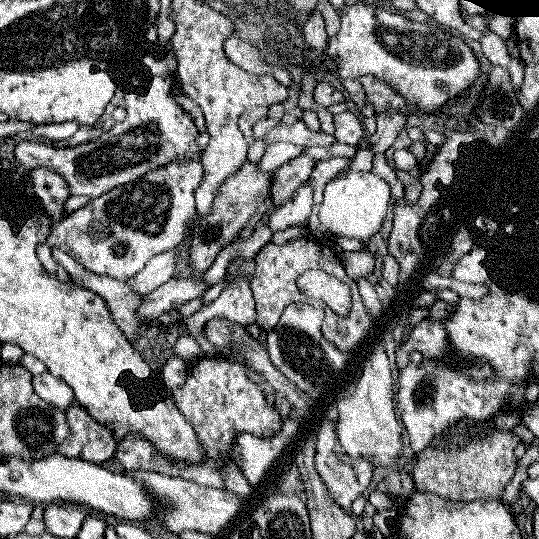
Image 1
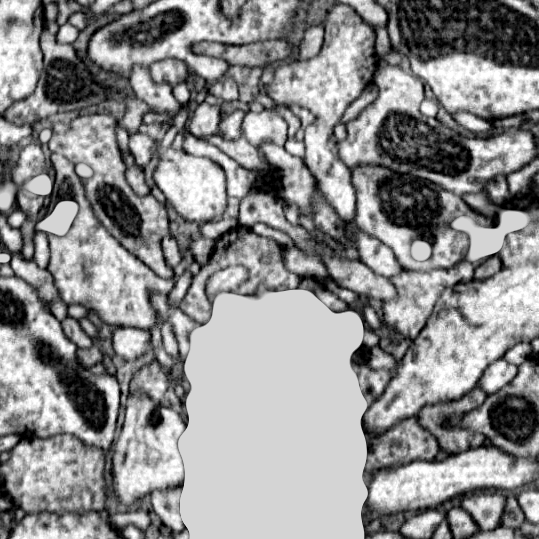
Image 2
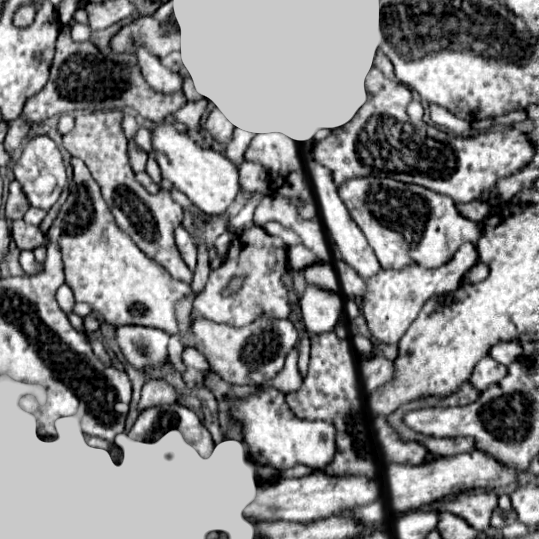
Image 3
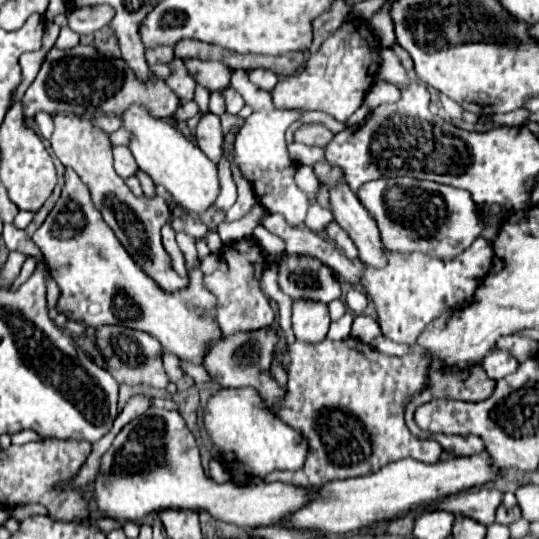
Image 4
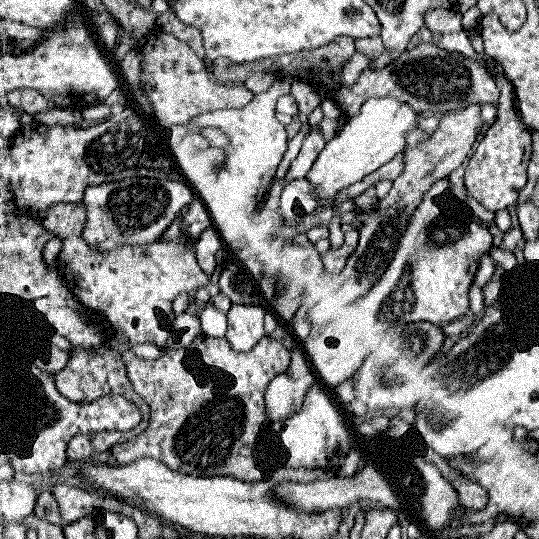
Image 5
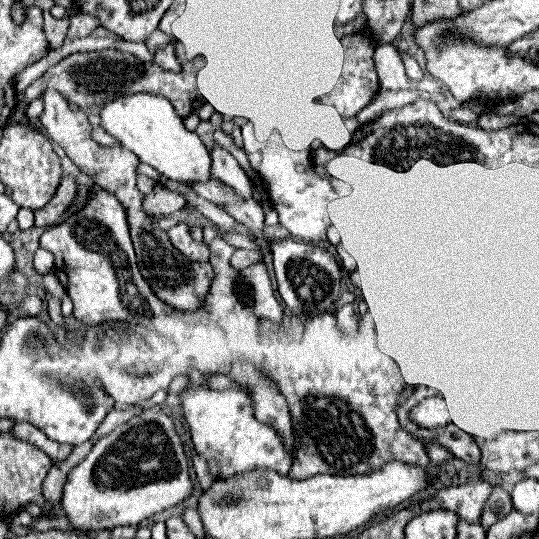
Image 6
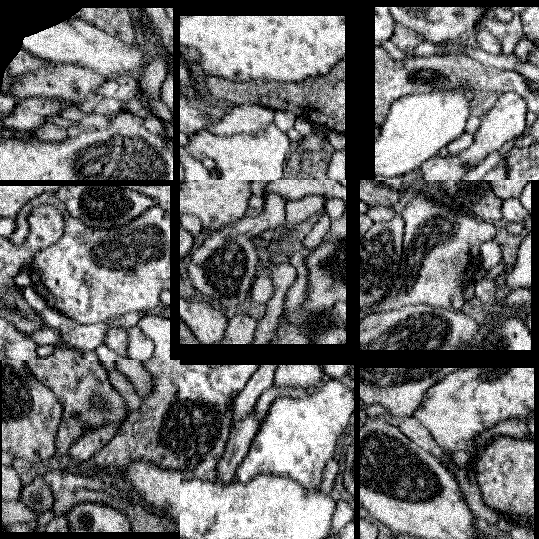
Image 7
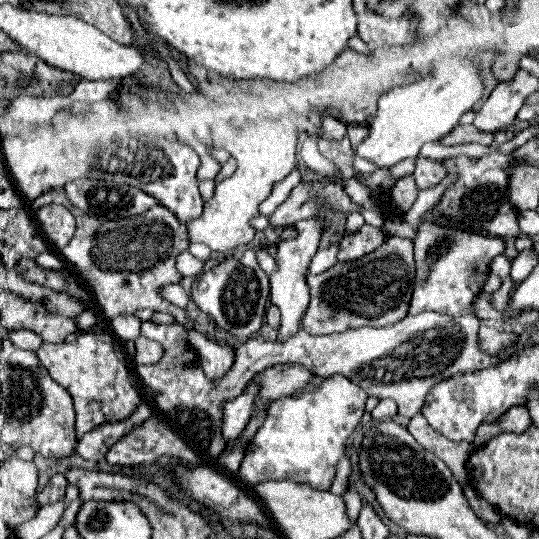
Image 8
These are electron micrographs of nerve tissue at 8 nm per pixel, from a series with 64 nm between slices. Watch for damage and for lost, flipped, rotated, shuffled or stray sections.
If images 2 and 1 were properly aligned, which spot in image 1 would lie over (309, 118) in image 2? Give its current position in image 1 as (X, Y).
(239, 127)

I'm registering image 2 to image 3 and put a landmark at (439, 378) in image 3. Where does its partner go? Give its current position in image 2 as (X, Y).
(453, 375)

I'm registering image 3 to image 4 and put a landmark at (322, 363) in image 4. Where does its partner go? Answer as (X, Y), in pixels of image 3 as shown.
(338, 360)

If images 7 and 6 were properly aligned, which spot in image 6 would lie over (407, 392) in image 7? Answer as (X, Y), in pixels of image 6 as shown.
(118, 382)

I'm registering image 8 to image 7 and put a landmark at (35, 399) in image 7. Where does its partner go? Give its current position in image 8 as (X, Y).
(51, 398)

